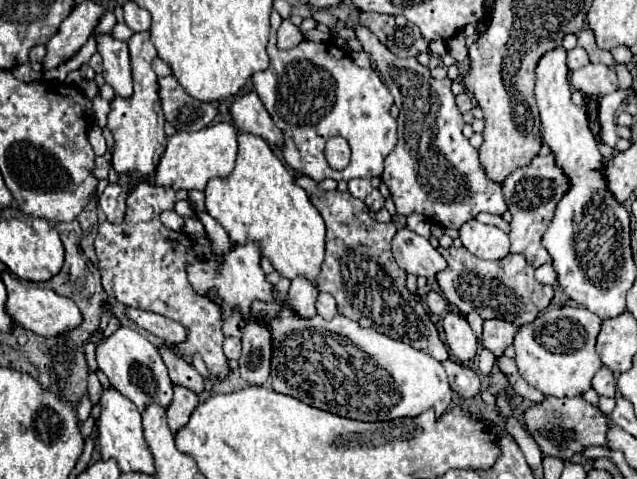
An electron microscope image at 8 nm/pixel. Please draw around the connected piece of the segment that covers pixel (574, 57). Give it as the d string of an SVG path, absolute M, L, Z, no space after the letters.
M578 46L578 48L574 48L574 50L568 52L568 68L570 68L570 72L586 66L588 62L590 62L590 60L588 60L588 54L586 54L584 48Z

